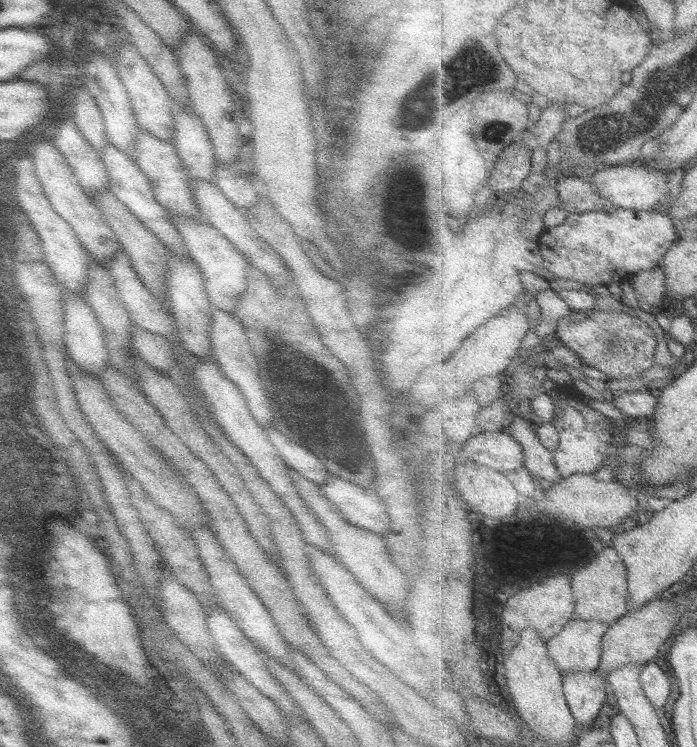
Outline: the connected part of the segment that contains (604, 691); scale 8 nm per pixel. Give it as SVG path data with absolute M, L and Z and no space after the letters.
M600 672L565 674L565 695L574 716L585 728L592 727L608 700L609 680Z

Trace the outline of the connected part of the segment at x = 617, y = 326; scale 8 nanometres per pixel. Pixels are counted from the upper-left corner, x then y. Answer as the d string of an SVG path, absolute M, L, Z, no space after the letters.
M597 308L582 320L565 317L559 322L555 336L563 340L566 347L574 349L585 364L604 372L607 382L616 383L622 389L655 365L653 360L660 344L654 330L627 309L616 312L614 309L602 311L602 308Z

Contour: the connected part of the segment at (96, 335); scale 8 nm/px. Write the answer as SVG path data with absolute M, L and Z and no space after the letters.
M68 292L64 300L67 354L78 368L101 378L109 364L104 330L98 324L98 318L87 300L78 298L74 292Z

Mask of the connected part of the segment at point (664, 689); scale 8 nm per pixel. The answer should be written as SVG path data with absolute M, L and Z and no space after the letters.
M655 662L648 663L642 673L642 685L657 710L664 710L672 696L672 678L670 674Z

